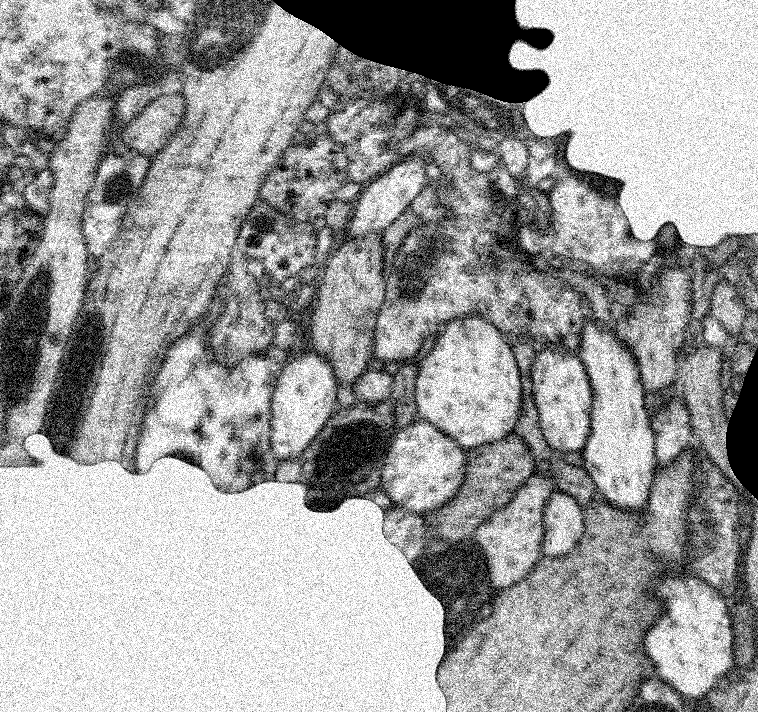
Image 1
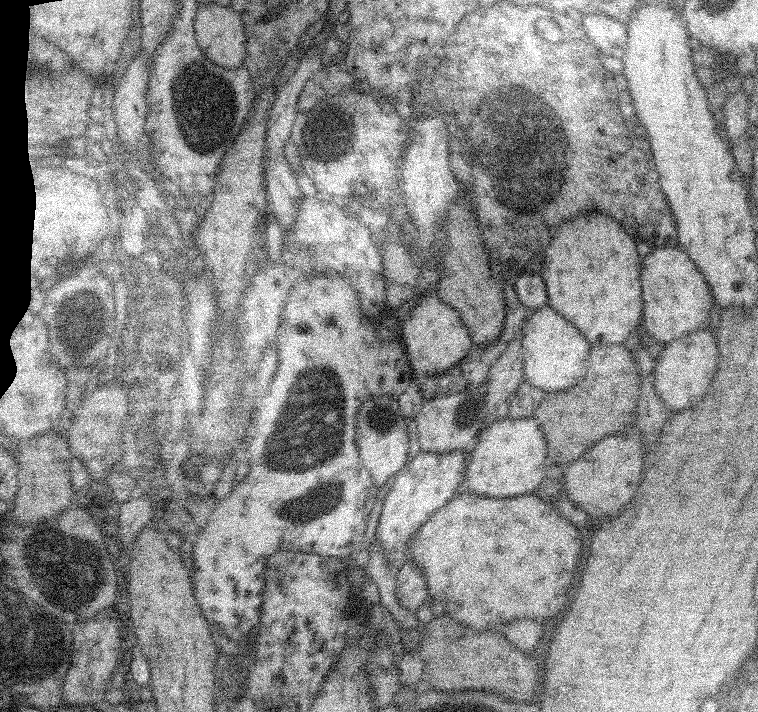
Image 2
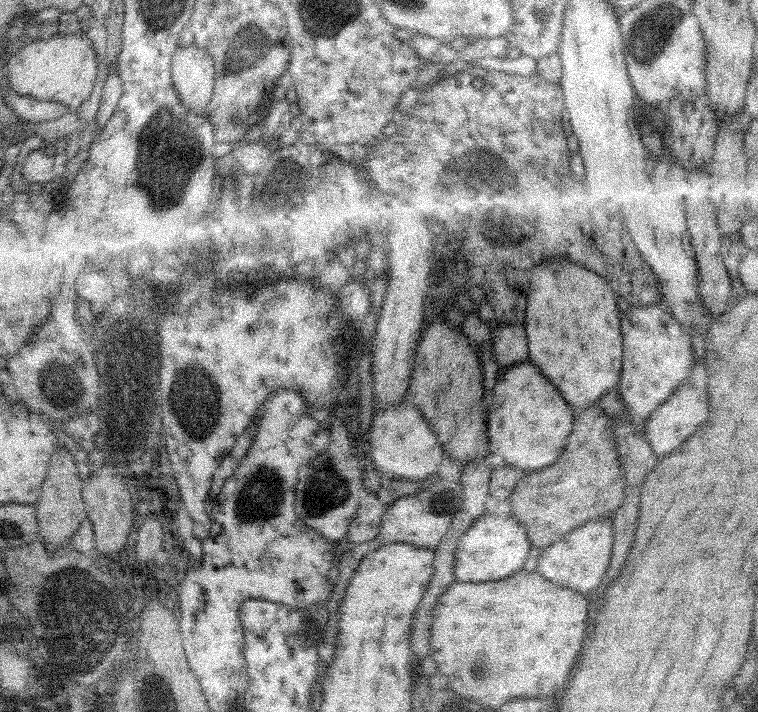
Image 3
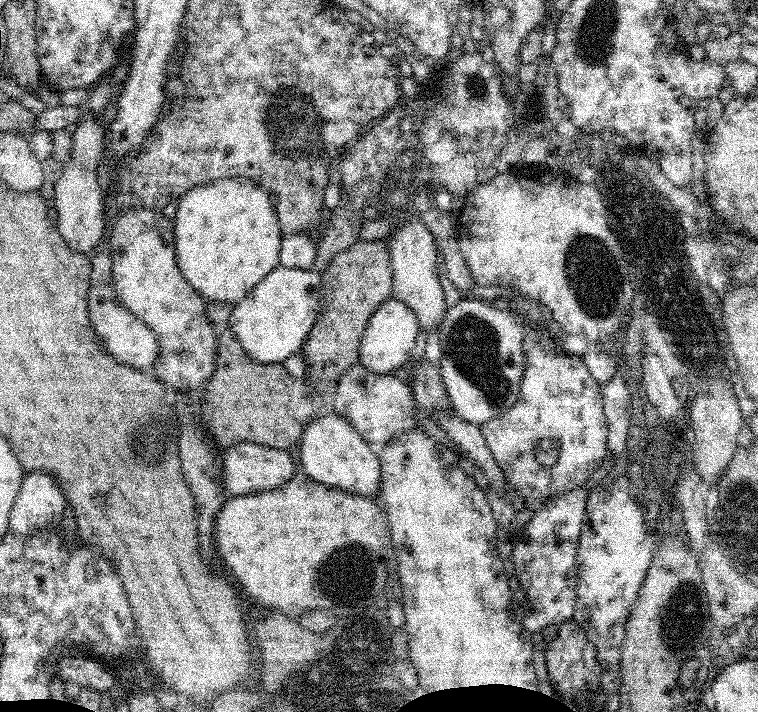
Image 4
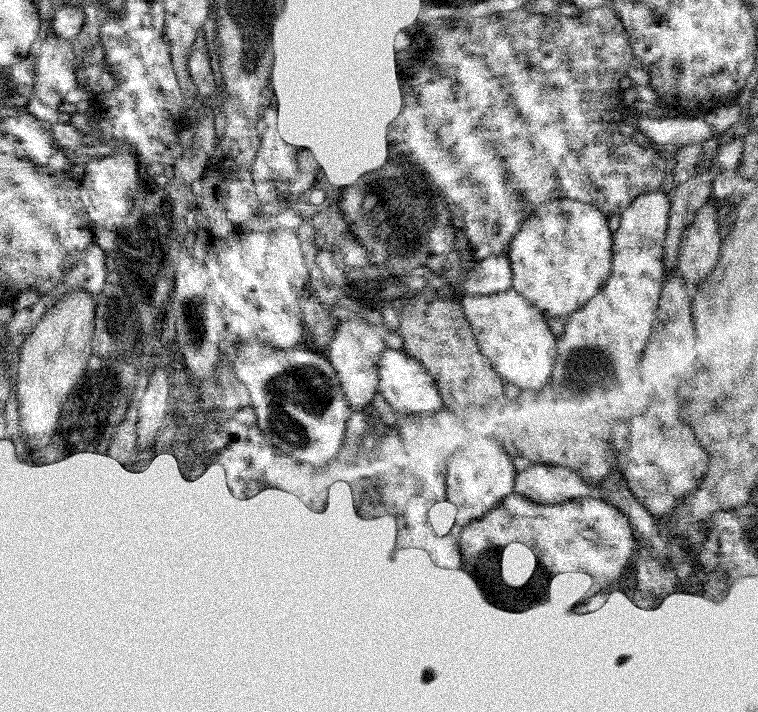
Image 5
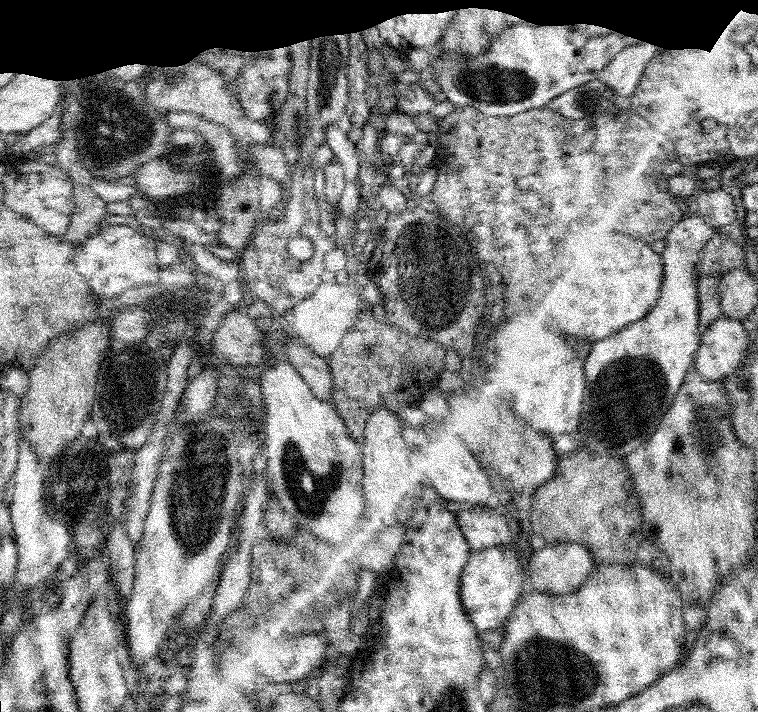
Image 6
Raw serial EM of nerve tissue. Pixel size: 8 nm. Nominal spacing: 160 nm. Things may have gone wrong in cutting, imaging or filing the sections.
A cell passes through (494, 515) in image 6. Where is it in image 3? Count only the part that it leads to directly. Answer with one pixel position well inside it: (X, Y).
(418, 520)

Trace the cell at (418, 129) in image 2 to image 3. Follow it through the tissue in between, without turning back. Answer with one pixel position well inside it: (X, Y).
(409, 241)

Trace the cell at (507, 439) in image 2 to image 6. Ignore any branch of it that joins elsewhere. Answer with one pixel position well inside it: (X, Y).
(496, 577)

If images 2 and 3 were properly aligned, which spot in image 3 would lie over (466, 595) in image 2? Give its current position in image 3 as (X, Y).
(467, 671)

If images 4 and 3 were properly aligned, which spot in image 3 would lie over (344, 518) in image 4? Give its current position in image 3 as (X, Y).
(477, 610)

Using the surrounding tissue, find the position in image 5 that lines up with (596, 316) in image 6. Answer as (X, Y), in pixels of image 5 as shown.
(558, 281)

